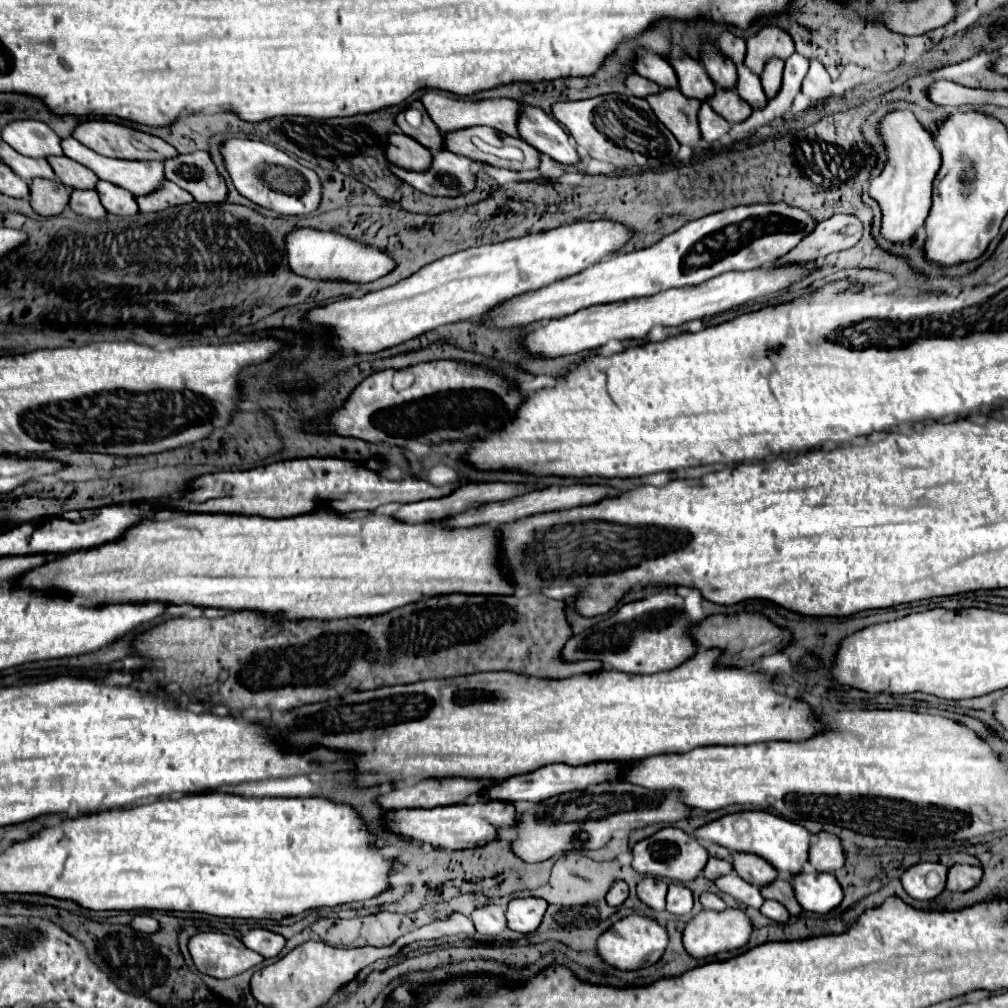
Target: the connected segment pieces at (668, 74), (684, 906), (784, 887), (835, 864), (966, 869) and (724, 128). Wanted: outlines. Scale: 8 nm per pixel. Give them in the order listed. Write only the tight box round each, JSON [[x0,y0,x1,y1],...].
[[634,50,678,88],[666,884,692,916],[760,878,802,918],[810,832,846,872],[946,864,982,892],[698,102,730,142]]

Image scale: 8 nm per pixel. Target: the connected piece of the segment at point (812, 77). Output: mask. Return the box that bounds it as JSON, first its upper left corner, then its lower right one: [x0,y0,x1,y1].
[802,60,832,106]

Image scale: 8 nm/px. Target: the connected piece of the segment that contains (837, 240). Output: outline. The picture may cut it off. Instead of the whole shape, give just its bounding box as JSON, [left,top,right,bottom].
[780,214,864,262]

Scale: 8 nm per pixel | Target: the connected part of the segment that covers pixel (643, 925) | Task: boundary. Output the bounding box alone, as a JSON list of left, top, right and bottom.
[596,916,668,970]

